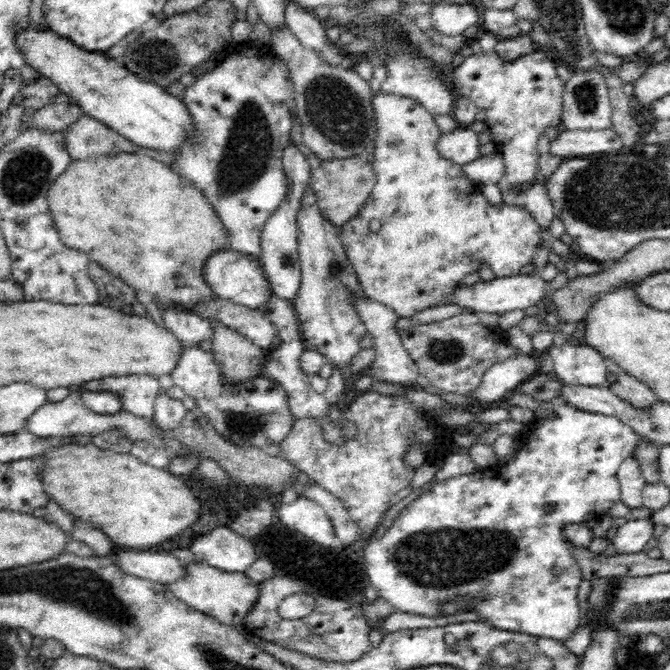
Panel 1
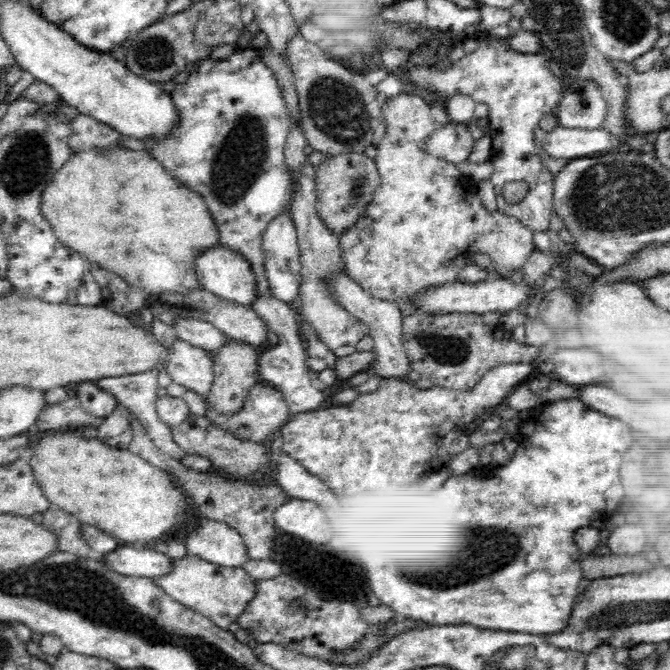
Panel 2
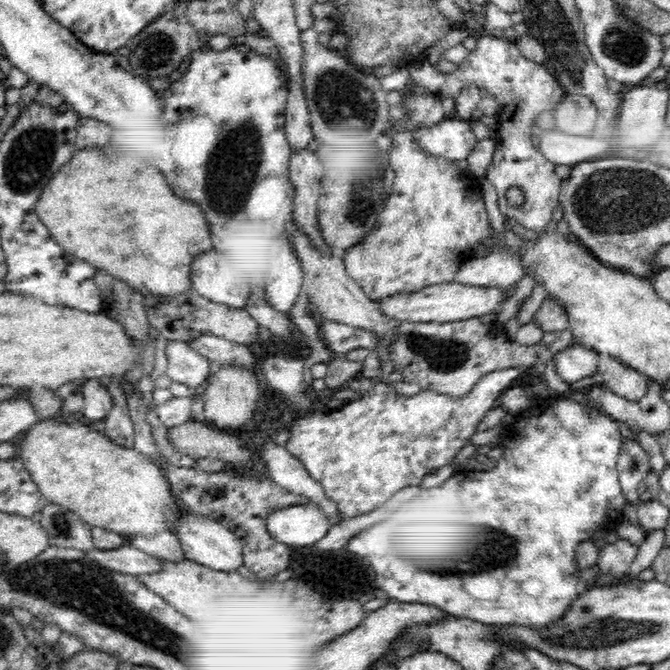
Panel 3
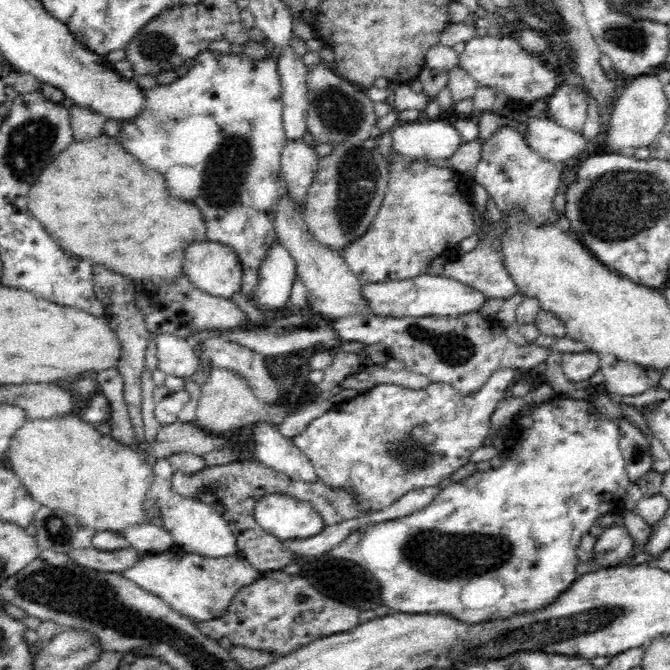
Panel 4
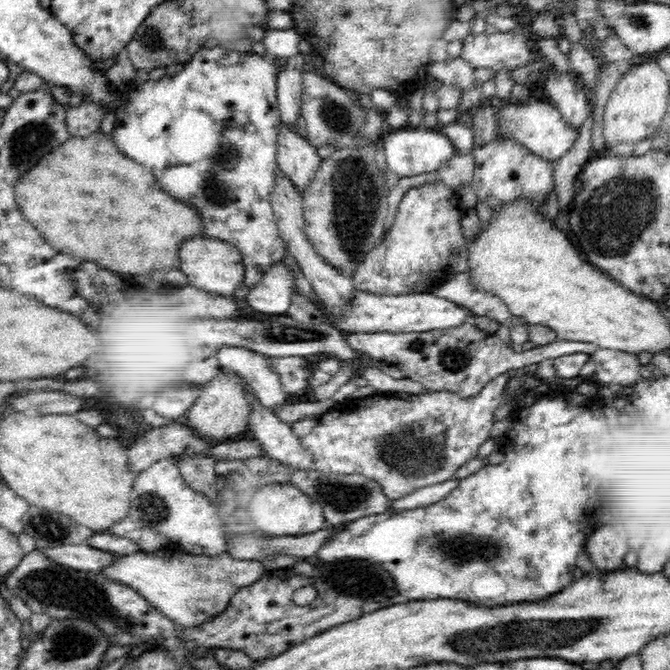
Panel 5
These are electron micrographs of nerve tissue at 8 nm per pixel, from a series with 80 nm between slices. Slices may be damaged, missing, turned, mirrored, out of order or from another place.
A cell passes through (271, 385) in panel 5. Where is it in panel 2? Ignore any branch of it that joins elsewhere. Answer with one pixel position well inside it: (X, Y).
(202, 334)

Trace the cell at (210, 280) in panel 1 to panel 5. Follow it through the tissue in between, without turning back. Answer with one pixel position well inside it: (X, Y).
(215, 266)

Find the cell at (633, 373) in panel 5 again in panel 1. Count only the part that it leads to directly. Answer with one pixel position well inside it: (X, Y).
(628, 388)

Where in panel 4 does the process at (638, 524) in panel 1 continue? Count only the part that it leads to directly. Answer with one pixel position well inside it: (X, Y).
(615, 543)

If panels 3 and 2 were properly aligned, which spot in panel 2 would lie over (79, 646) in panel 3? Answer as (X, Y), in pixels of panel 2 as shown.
(77, 651)

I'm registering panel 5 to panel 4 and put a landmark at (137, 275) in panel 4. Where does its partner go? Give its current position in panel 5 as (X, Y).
(134, 275)

